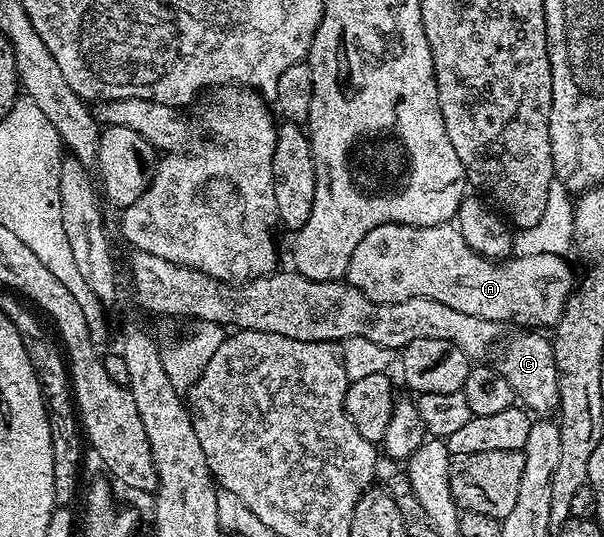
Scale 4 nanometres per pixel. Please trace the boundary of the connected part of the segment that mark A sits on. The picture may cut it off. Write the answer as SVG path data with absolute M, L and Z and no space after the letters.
M452 222L430 227L388 223L379 225L379 229L371 229L371 233L355 245L347 282L376 303L398 303L411 297L427 297L431 301L443 301L443 305L451 305L451 309L459 309L459 313L471 313L471 317L483 317L492 323L505 325L508 319L518 319L537 329L549 329L560 321L575 286L575 275L573 279L573 271L565 262L562 256L551 253L536 254L535 257L518 255L504 261L486 259L467 245L461 230Z

